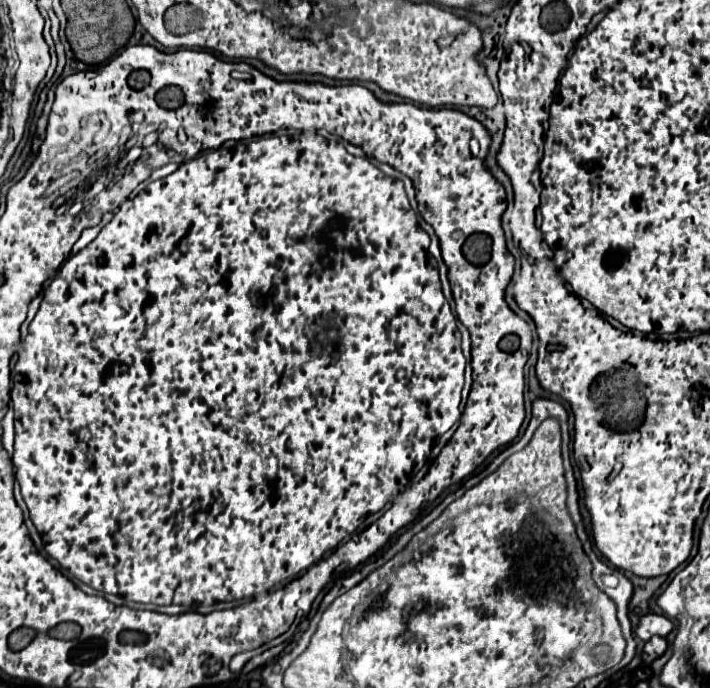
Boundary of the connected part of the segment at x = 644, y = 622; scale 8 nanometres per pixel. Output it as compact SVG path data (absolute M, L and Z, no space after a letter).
M648 614L640 620L638 628L636 628L636 636L644 642L648 642L652 636L662 636L666 638L672 632L674 624L666 618L666 616L658 616L658 614Z

